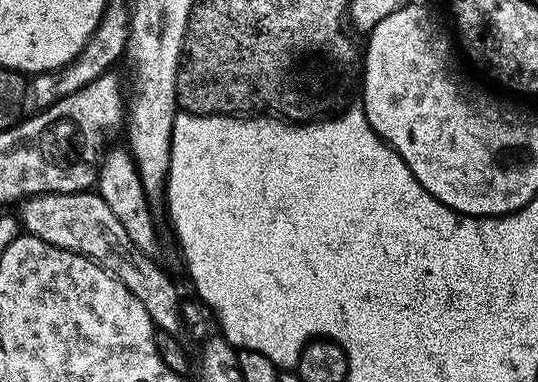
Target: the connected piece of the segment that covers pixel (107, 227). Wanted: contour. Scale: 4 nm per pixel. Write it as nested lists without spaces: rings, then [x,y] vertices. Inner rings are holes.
[[[97,192],[79,194],[35,194],[20,203],[19,222],[24,233],[35,236],[55,248],[81,254],[99,264],[111,276],[127,287],[151,316],[157,330],[181,338],[183,301],[177,286],[156,266],[154,259],[145,255],[131,242],[118,217],[111,212]]]

